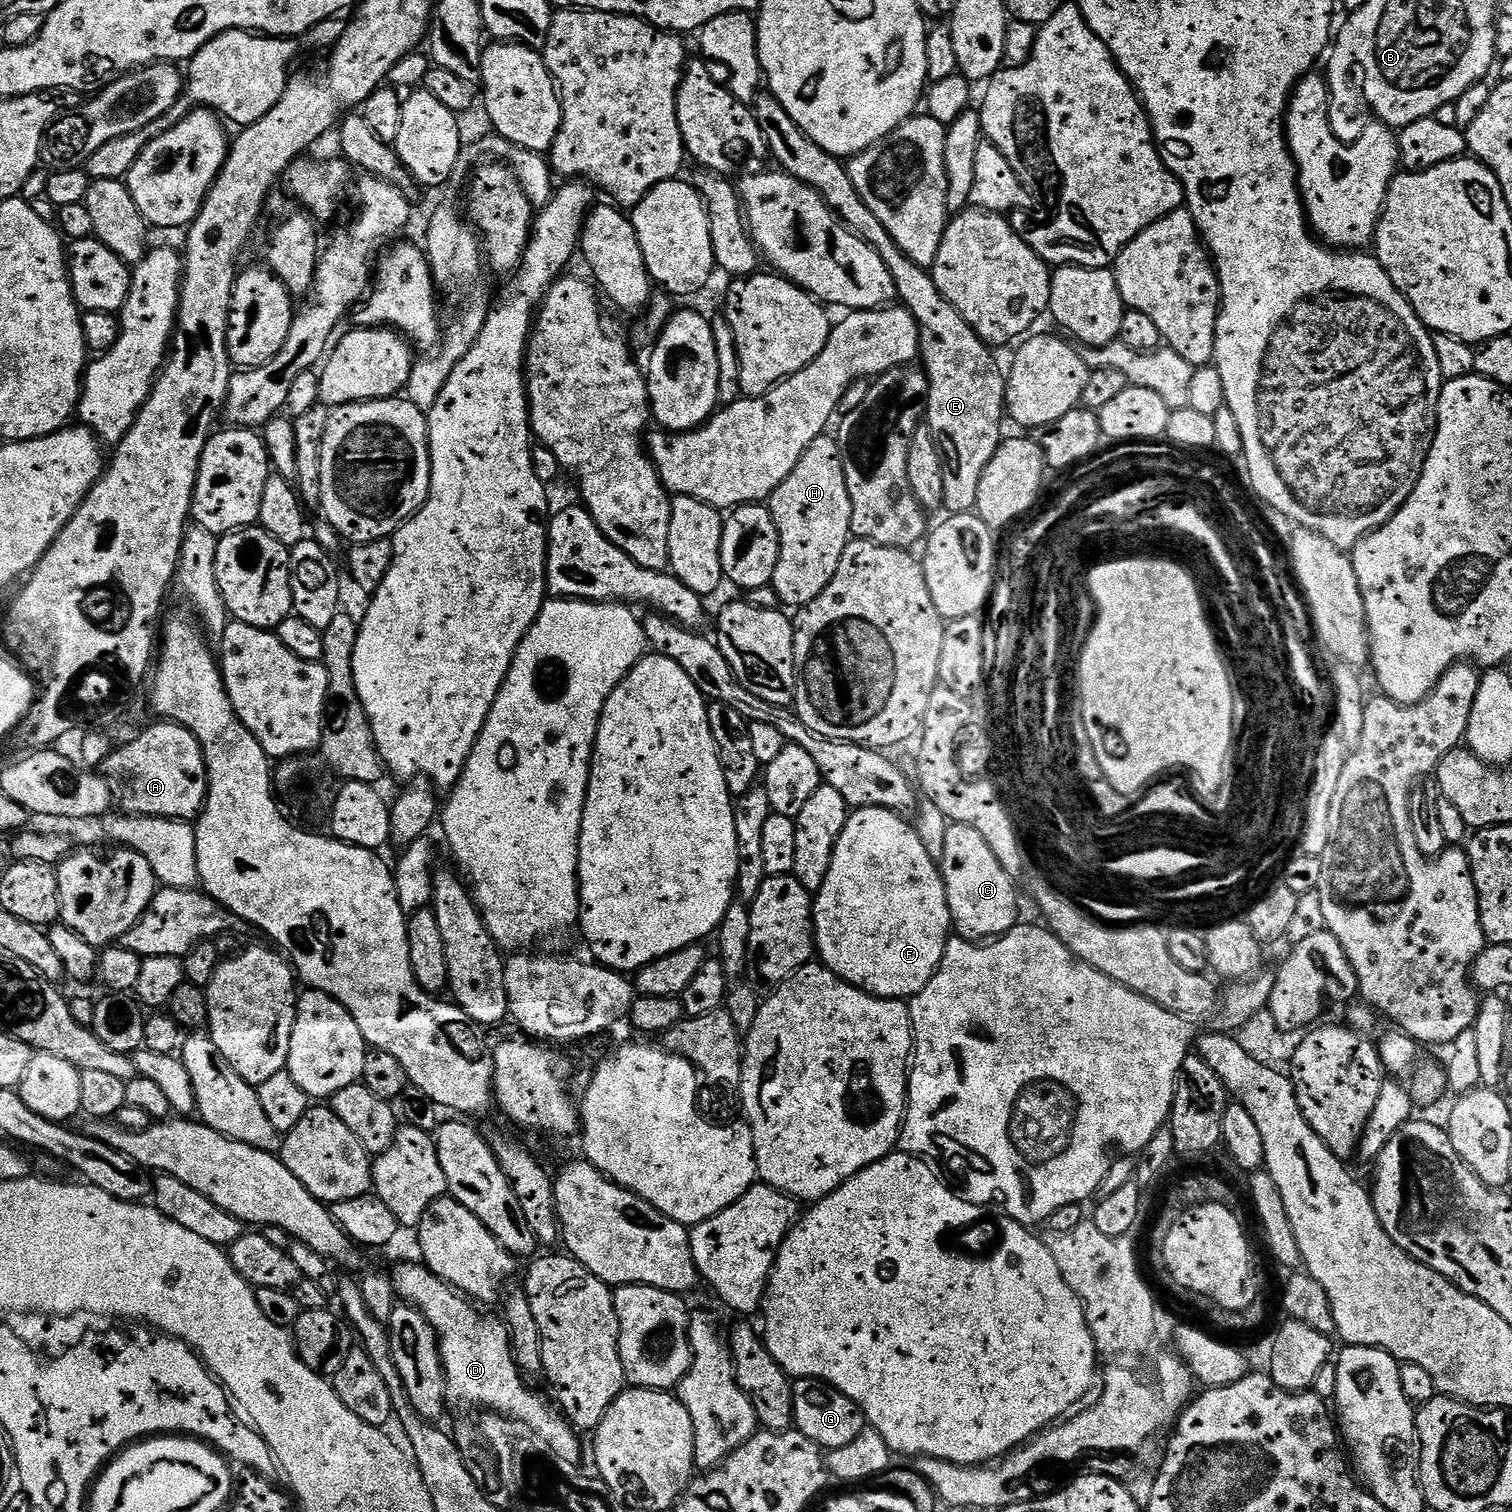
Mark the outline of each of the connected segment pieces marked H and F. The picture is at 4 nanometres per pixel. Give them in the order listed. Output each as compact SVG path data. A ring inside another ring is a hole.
M825 434L810 442L798 466L794 466L794 470L780 483L778 490L774 490L774 494L768 497L766 507L772 513L780 539L778 566L774 570L770 586L778 594L781 605L789 604L792 610L799 610L814 602L814 598L818 598L818 594L822 594L822 590L830 586L834 570L838 570L838 562L842 562L842 550L846 550L848 541L853 539L850 490L846 486L840 445L831 435Z
M888 808L855 809L834 846L826 882L822 882L812 901L819 963L847 984L883 1000L907 1001L918 995L934 978L953 931L944 877L937 861L930 859L915 827L904 820L903 815Z

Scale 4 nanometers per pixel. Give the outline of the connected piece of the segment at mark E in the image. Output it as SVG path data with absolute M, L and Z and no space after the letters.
M764 90L756 97L754 101L754 111L756 121L762 130L765 142L768 143L768 150L771 159L776 159L779 171L788 176L798 178L806 186L810 186L826 202L826 206L832 213L838 217L846 227L862 242L866 242L880 256L881 262L890 270L890 278L894 278L896 295L899 303L907 308L910 315L916 319L916 325L920 331L920 351L922 353L922 370L928 375L928 399L926 401L926 427L934 434L934 442L938 446L938 454L942 458L942 479L944 485L944 508L949 513L970 512L975 509L976 499L978 498L978 482L982 482L982 474L986 474L986 466L990 466L990 458L999 450L1002 439L1000 436L999 424L1006 416L1006 405L1004 402L1004 386L1006 383L1005 373L998 370L998 365L993 356L993 349L985 344L982 338L938 294L938 286L934 286L934 278L929 269L918 266L886 234L886 226L874 218L870 206L862 202L858 190L854 190L854 182L850 182L850 174L846 167L845 161L838 156L832 156L822 146L818 146L807 136L782 110L780 103L774 99L772 93Z

